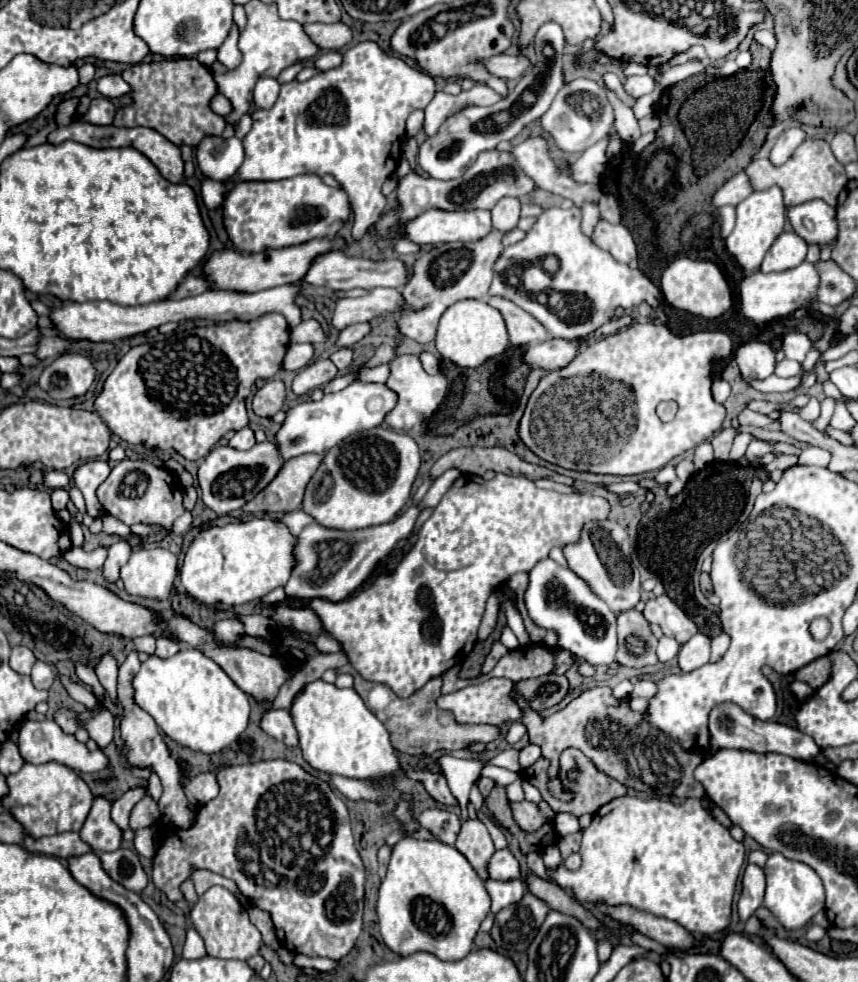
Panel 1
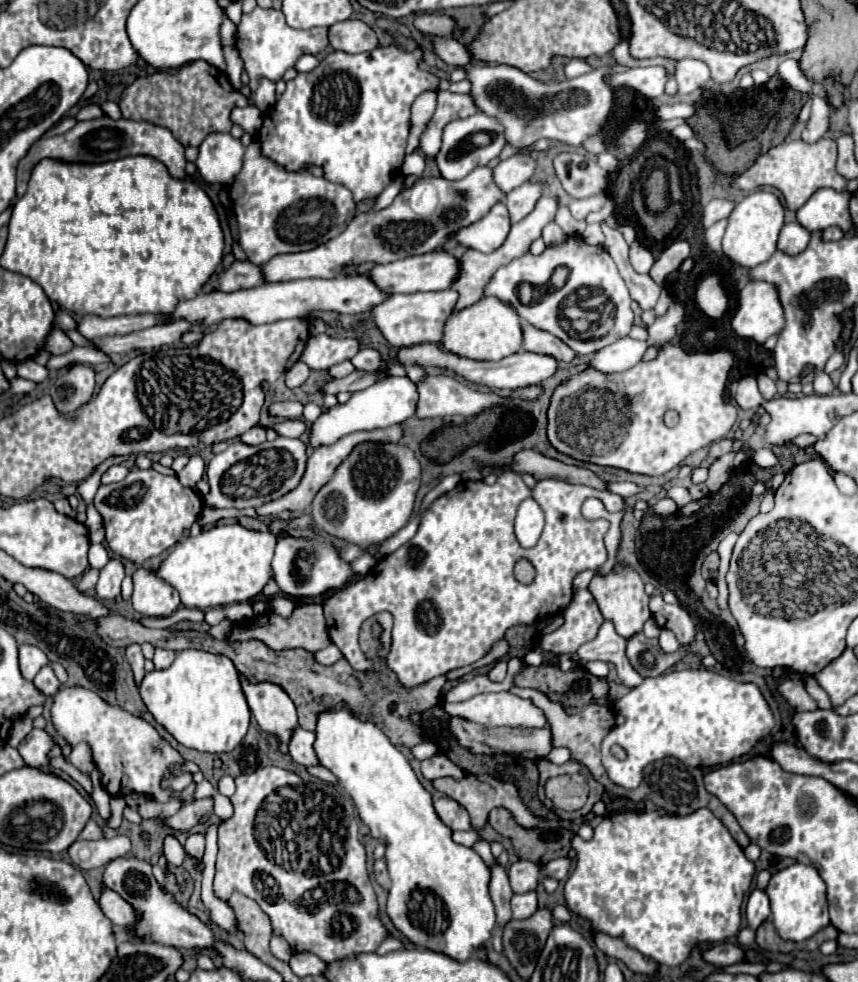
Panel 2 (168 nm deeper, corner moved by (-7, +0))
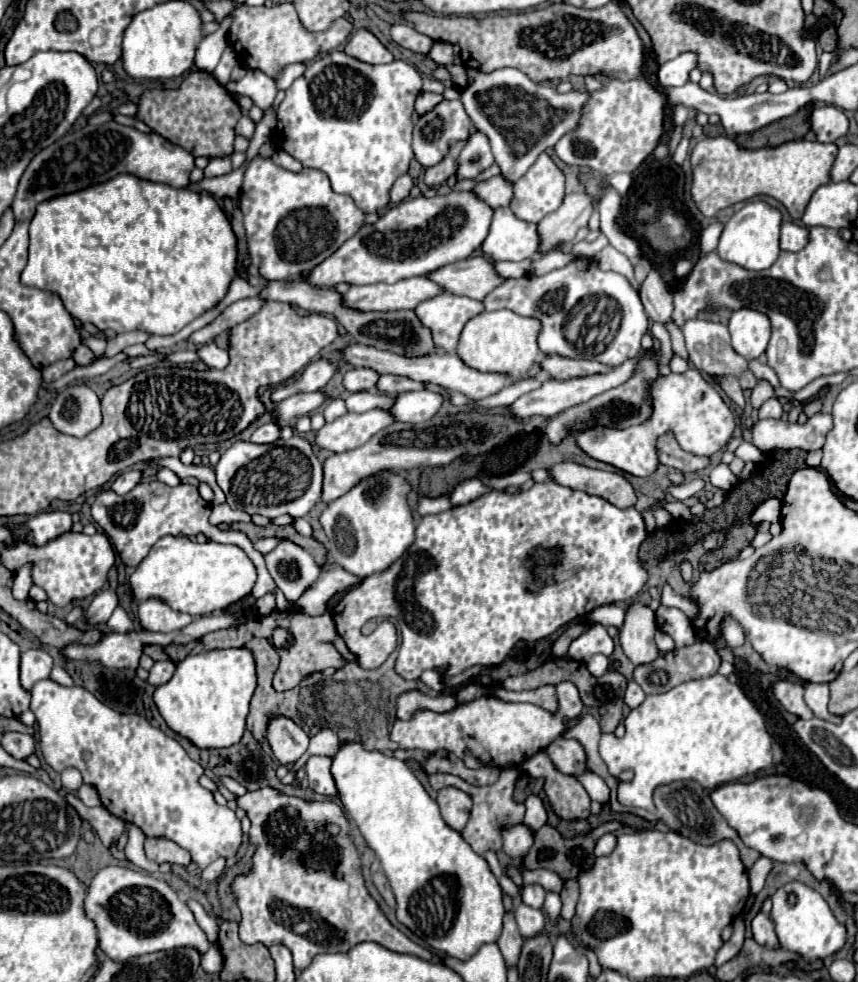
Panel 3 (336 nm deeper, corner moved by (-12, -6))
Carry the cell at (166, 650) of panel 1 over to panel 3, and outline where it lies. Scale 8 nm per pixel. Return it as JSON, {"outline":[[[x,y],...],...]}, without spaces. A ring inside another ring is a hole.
{"outline":[[[157,661],[151,671],[149,671],[149,683],[151,685],[163,685],[167,683],[175,673],[175,663],[173,661]]]}

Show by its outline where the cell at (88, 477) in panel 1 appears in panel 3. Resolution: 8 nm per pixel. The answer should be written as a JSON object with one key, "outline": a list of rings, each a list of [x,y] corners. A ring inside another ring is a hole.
{"outline":[[[125,471],[125,473],[121,473],[115,481],[113,481],[113,485],[111,485],[111,489],[115,491],[115,493],[119,493],[119,495],[125,495],[127,491],[131,491],[137,483],[141,481],[141,471]]]}

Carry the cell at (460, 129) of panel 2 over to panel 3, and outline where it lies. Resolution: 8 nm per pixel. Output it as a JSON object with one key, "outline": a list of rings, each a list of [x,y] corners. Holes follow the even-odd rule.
{"outline":[[[475,131],[469,139],[463,151],[459,153],[457,159],[457,171],[455,177],[457,181],[473,181],[481,171],[489,169],[495,163],[489,139],[483,131]]]}

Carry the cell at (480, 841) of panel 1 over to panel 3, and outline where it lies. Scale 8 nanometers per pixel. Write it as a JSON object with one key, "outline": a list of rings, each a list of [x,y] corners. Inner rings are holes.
{"outline":[[[507,911],[503,917],[503,933],[497,941],[501,955],[505,959],[507,965],[515,965],[517,957],[519,957],[519,947],[523,945],[523,937],[517,931],[517,923],[515,923],[515,915],[513,911]]]}

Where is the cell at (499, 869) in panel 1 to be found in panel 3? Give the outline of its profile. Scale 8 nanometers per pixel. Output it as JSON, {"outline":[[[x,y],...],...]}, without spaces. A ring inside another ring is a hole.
{"outline":[[[525,885],[523,891],[521,891],[521,901],[525,905],[541,909],[543,907],[543,899],[545,899],[545,889],[539,887],[539,885]]]}

